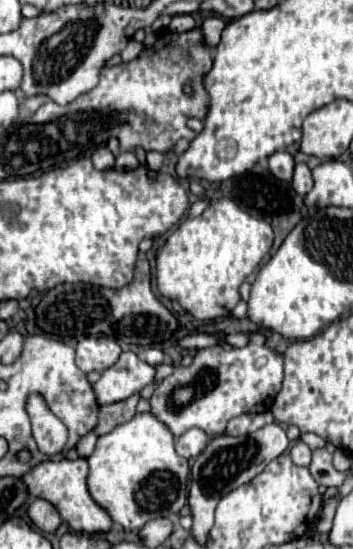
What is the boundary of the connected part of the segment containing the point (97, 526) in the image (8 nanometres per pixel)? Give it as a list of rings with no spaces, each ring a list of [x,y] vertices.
[[[61,459],[61,461],[43,461],[35,465],[27,475],[23,475],[23,483],[27,483],[27,493],[33,497],[47,499],[59,511],[61,519],[69,523],[71,531],[83,533],[105,533],[111,529],[113,521],[109,515],[91,499],[87,491],[87,459]]]

